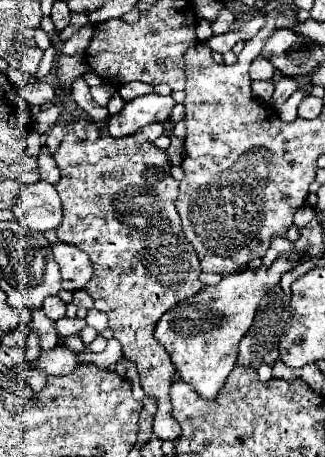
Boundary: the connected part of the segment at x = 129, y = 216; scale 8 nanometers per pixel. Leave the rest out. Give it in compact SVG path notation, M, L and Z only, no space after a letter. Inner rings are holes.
M75 121L69 123L65 141L53 155L57 167L61 169L61 181L55 185L55 189L63 203L63 221L55 229L55 233L59 241L71 243L91 257L93 277L85 285L85 291L93 297L95 309L103 311L109 317L113 337L119 339L123 345L123 355L137 365L143 391L157 399L159 407L153 421L153 433L161 441L175 441L179 437L179 423L171 417L169 403L169 387L175 367L167 351L155 341L153 327L157 325L157 319L165 311L169 311L169 307L195 295L203 287L199 281L201 267L197 253L183 237L181 221L175 211L179 181L171 177L167 151L157 149L153 143L135 143L131 135L111 137L107 129L99 131L99 125L95 121L87 127L87 139L77 139L71 129L73 123Z

